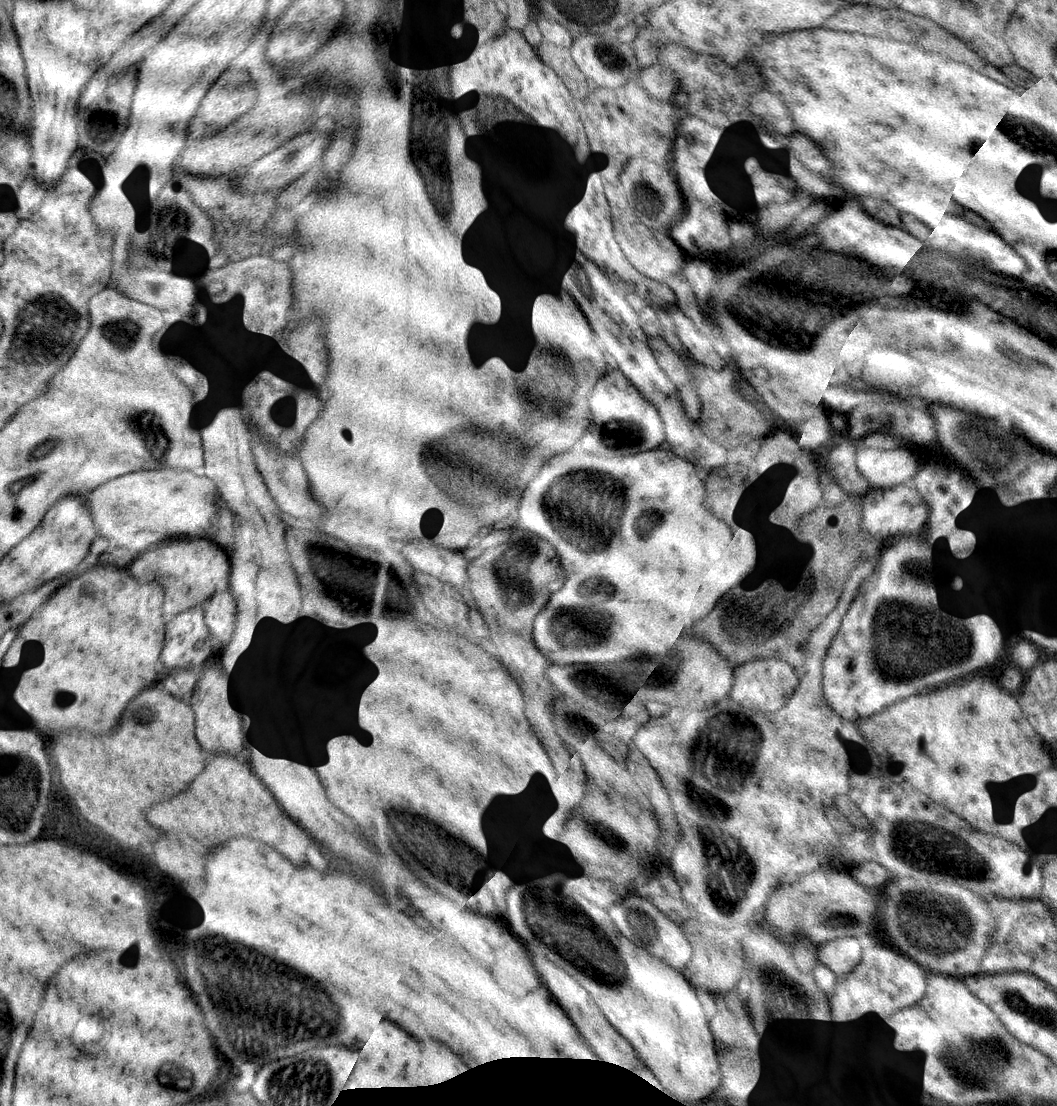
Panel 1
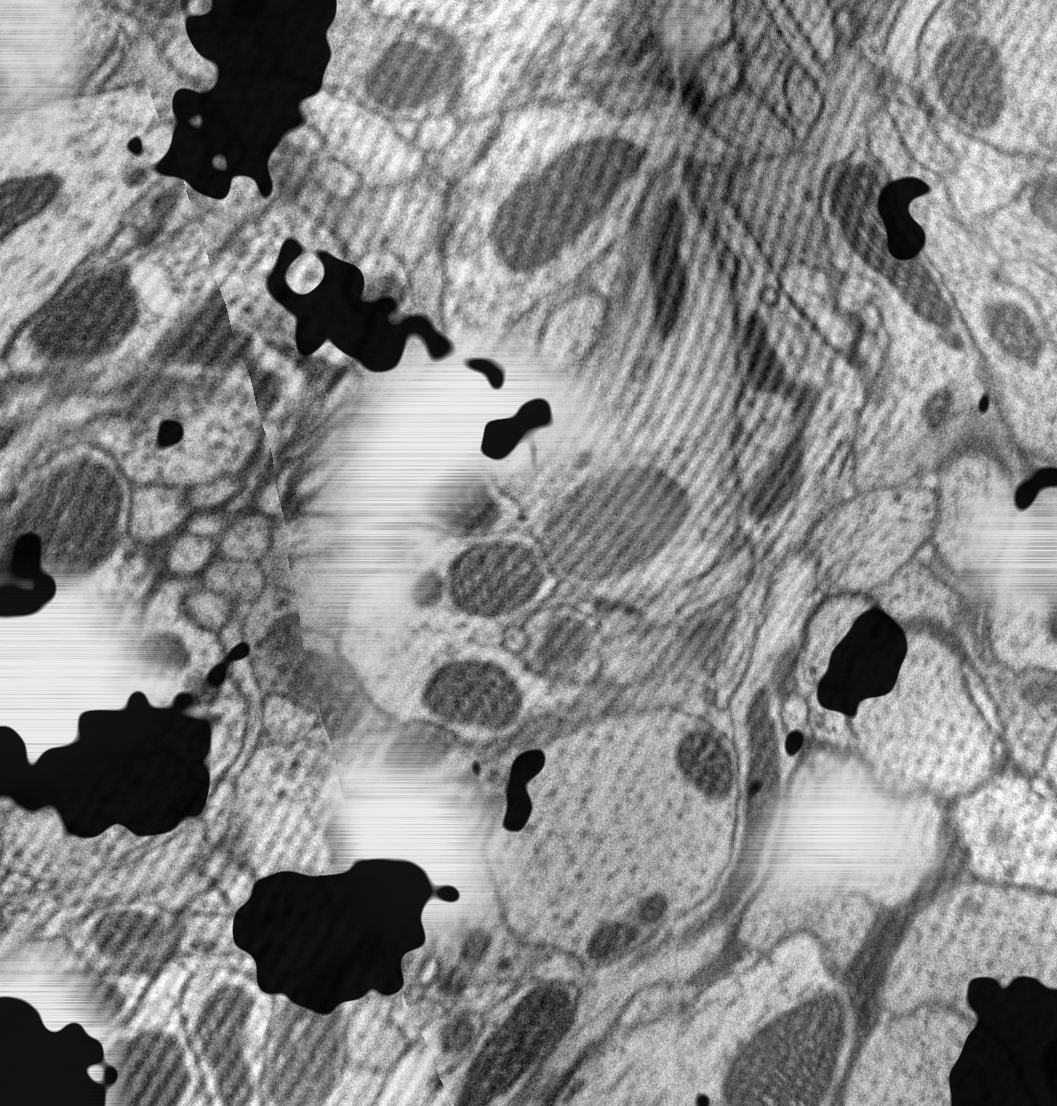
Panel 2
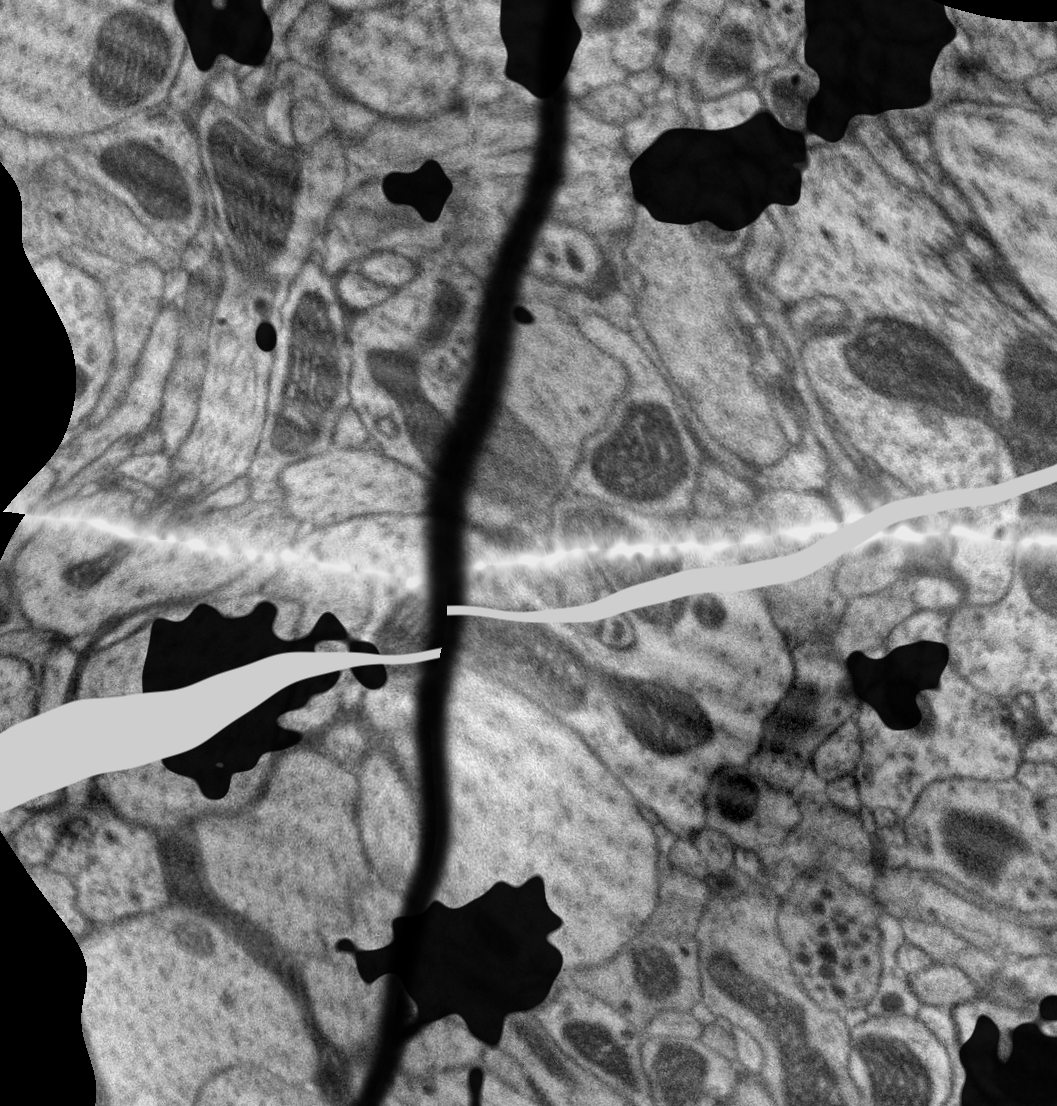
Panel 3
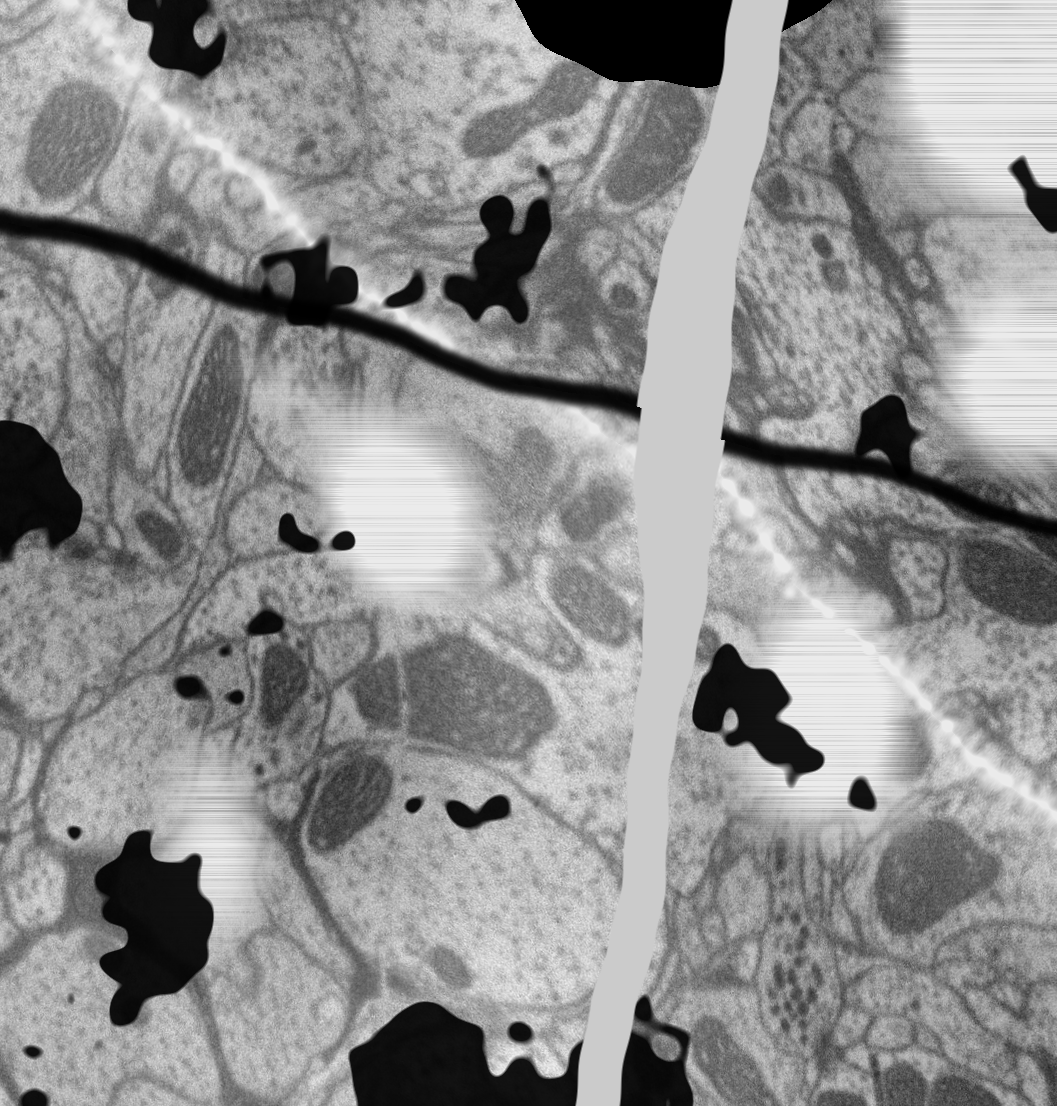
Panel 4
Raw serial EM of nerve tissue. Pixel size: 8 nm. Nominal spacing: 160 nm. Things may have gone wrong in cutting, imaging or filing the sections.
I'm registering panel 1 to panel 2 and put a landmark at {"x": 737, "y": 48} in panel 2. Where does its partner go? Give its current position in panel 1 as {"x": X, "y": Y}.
{"x": 330, "y": 41}

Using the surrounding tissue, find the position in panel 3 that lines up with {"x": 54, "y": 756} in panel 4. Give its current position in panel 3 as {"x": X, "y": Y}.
{"x": 94, "y": 684}

